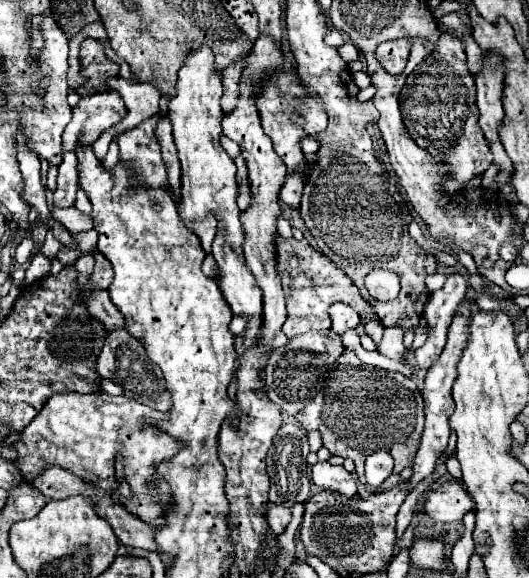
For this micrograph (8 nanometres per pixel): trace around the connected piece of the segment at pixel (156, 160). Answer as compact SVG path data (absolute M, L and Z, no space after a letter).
M162 96L156 117L150 117L136 129L118 137L120 161L136 171L132 181L142 183L144 187L160 187L160 181L166 181L166 165L160 157L160 145L156 139L156 123L168 113L169 102L169 97Z

